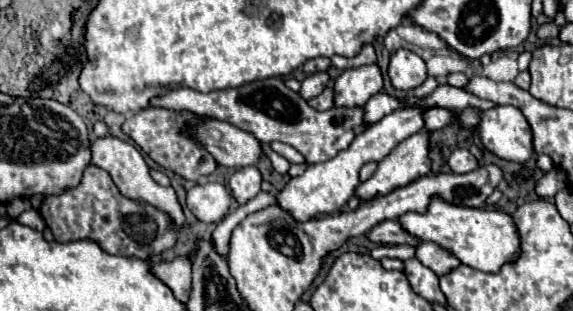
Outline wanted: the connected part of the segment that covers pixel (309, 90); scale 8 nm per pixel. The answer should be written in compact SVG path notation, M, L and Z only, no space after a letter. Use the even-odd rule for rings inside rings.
M314 73L314 75L308 75L308 77L302 81L300 95L302 95L304 99L312 99L312 97L320 95L328 83L330 83L330 75L328 75L328 73Z

